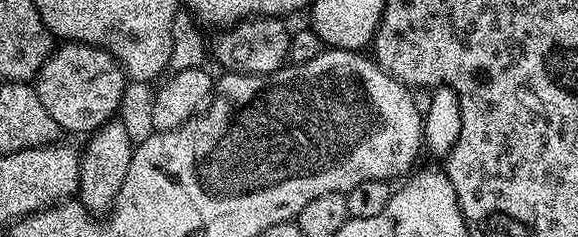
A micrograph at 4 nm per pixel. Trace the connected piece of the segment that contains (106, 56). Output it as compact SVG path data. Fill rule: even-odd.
M62 42L54 46L47 61L41 66L35 86L43 109L55 117L62 132L92 133L118 114L121 98L125 95L127 76L117 58L101 47L86 43Z

